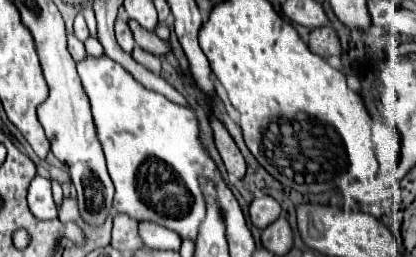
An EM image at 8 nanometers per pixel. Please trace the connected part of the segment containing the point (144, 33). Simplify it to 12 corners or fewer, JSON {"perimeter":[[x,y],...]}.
{"perimeter":[[129,21],[137,45],[153,55],[167,55],[169,41]]}

